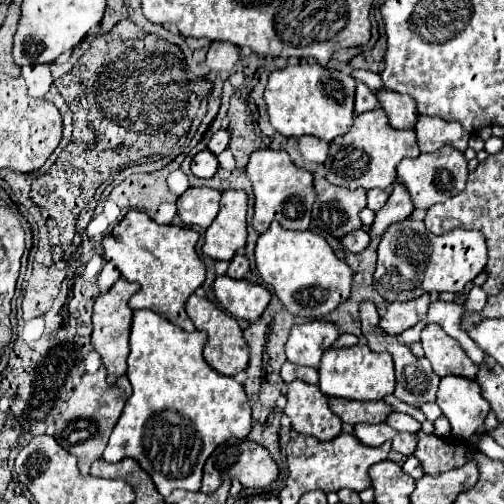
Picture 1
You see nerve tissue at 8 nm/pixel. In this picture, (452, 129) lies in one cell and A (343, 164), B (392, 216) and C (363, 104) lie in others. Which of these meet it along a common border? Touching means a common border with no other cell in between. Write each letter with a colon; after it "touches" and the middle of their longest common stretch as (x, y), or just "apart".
A: touches (416, 141)
B: apart
C: apart

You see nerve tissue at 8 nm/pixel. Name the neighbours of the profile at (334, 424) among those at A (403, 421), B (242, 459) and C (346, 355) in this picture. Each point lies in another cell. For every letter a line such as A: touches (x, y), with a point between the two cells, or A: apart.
A: apart
B: apart
C: touches (322, 391)

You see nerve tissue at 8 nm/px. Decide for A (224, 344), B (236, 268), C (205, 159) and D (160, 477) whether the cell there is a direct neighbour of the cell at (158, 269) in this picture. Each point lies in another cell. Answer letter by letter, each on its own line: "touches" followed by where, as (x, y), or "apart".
A: touches (187, 313)
B: apart
C: apart
D: touches (167, 318)

